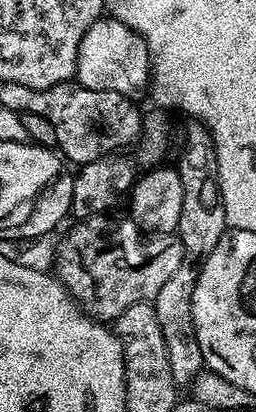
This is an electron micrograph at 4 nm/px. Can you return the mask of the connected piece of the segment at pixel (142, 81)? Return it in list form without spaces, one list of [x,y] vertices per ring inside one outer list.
[[[102,17],[98,21],[94,21],[94,25],[90,25],[90,29],[86,29],[86,33],[78,45],[76,74],[74,76],[75,82],[79,83],[80,86],[95,91],[137,97],[136,95],[142,94],[143,91],[145,94],[149,90],[151,73],[152,58],[148,56],[148,46],[145,45],[144,39],[129,29],[120,19]]]

